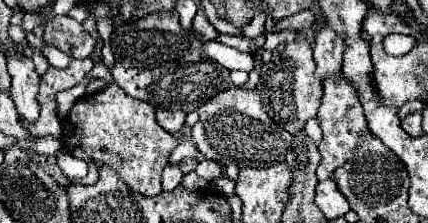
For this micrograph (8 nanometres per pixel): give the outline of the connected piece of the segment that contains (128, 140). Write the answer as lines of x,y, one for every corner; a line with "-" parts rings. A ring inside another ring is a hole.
109,84
105,90
85,94
81,100
77,100
75,106
69,110
69,114
61,120
61,128
63,128
61,138
63,146
69,150
83,148
87,158
97,164
97,170
109,166
117,172
119,178
123,178
123,182
127,182
127,166
129,166
129,178
131,178
131,166
133,170
141,168
141,180
127,182
127,186
145,196
157,196
159,190
163,190
161,174
179,140
157,124
155,108
149,102
129,98
123,90
119,90
117,84

